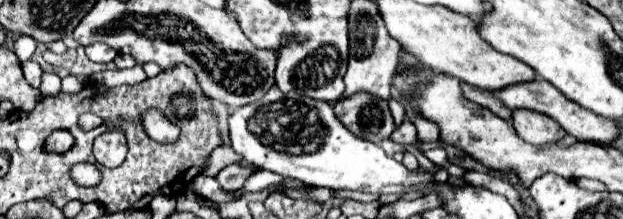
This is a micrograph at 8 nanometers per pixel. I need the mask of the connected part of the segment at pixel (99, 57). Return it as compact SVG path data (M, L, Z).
M104 43L88 45L84 51L86 51L88 59L94 61L94 63L110 63L110 61L114 61L114 57L116 57L116 51L114 51L112 47L104 45Z

